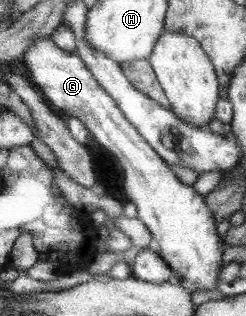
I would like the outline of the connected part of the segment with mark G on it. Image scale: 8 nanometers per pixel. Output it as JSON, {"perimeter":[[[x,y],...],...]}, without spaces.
{"perimeter":[[[42,37],[30,44],[28,52],[20,62],[24,64],[29,79],[45,96],[45,100],[59,108],[66,110],[72,117],[79,118],[86,128],[91,132],[95,140],[106,148],[110,154],[116,156],[119,164],[124,168],[124,191],[126,197],[137,208],[137,216],[151,230],[154,245],[160,251],[161,257],[173,268],[176,279],[187,280],[196,284],[196,288],[201,290],[201,298],[211,299],[217,297],[220,271],[223,270],[222,253],[226,245],[224,240],[220,243],[218,230],[216,230],[216,219],[206,203],[207,198],[200,195],[194,185],[183,184],[178,180],[178,174],[174,173],[159,152],[152,148],[152,145],[140,134],[140,131],[127,119],[119,104],[104,90],[103,85],[92,74],[83,58],[76,53],[64,52],[55,44],[55,40],[50,37]]]}

